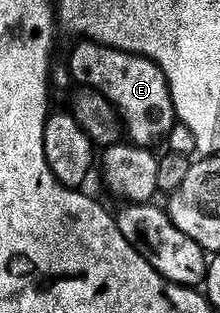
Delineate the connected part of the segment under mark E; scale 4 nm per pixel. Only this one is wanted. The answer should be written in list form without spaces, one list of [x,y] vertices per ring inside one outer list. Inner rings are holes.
[[[79,40],[76,43],[67,62],[76,83],[93,88],[107,97],[119,114],[128,143],[150,148],[155,146],[154,142],[162,143],[177,119],[161,68],[145,56],[130,54],[100,42]]]

